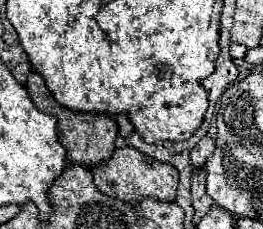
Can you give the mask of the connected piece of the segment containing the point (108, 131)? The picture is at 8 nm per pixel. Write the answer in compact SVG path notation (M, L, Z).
M31 71L27 79L27 91L33 99L33 103L41 109L51 113L57 119L57 135L61 145L67 149L67 161L79 163L79 165L95 165L105 161L105 157L111 157L115 151L115 139L117 139L117 123L115 117L107 113L83 113L83 111L71 111L55 101L51 91L47 89L43 77L37 71Z

